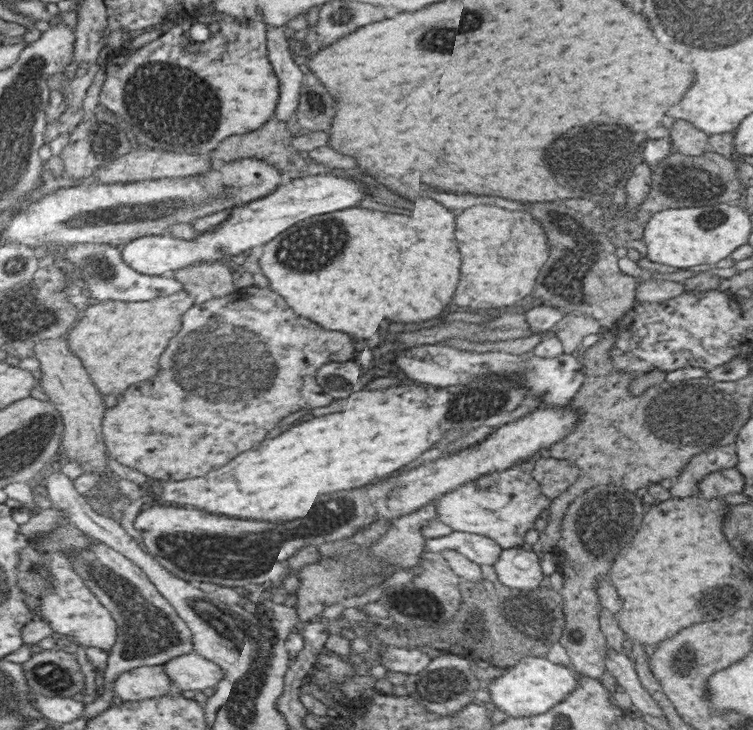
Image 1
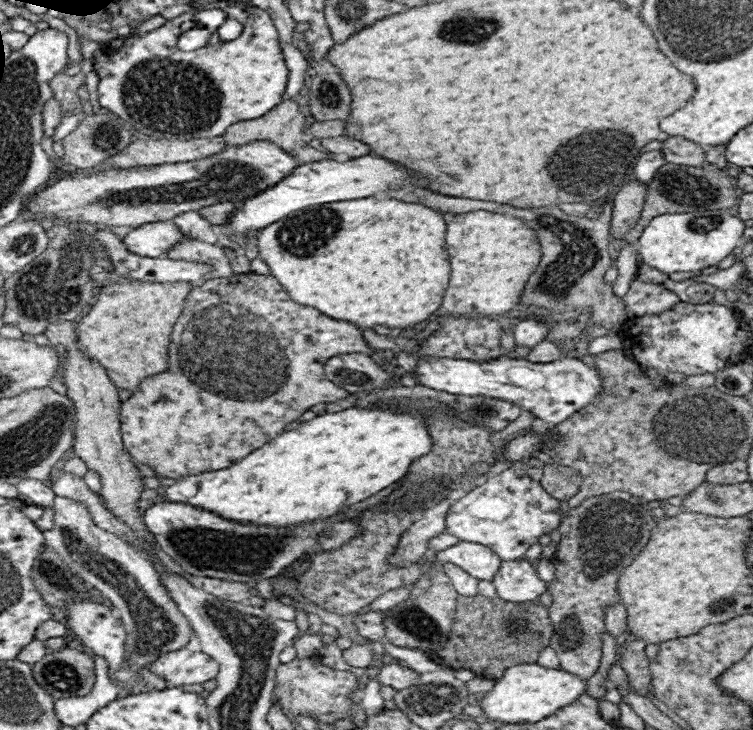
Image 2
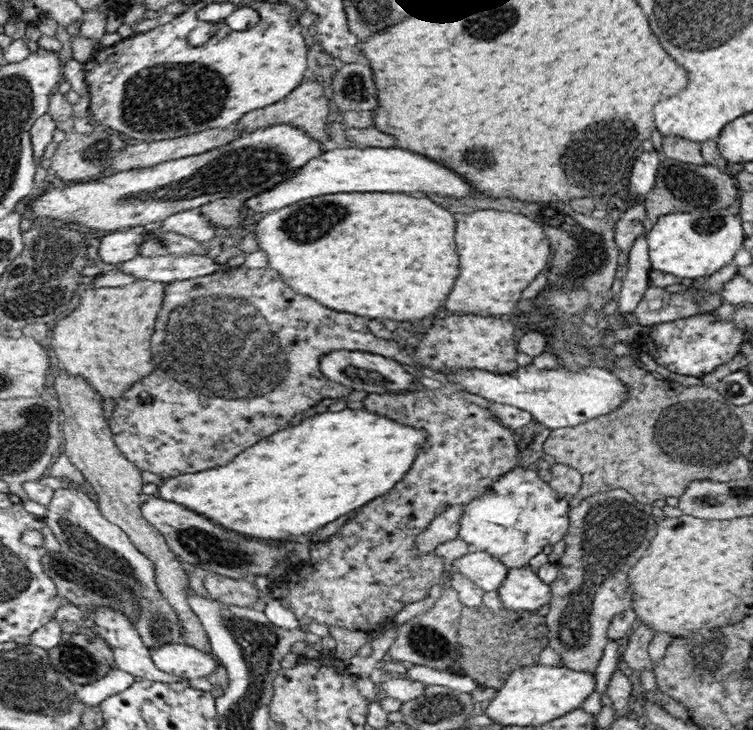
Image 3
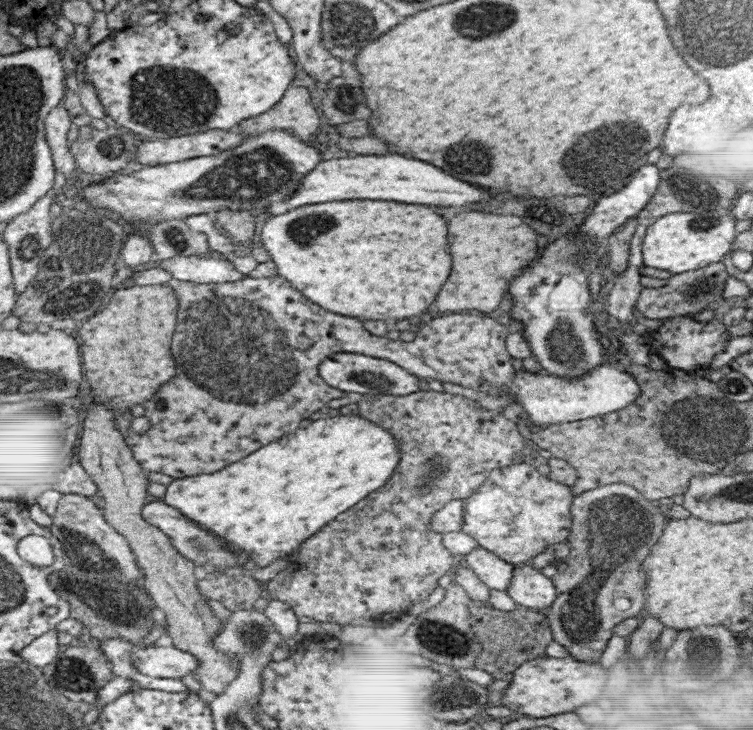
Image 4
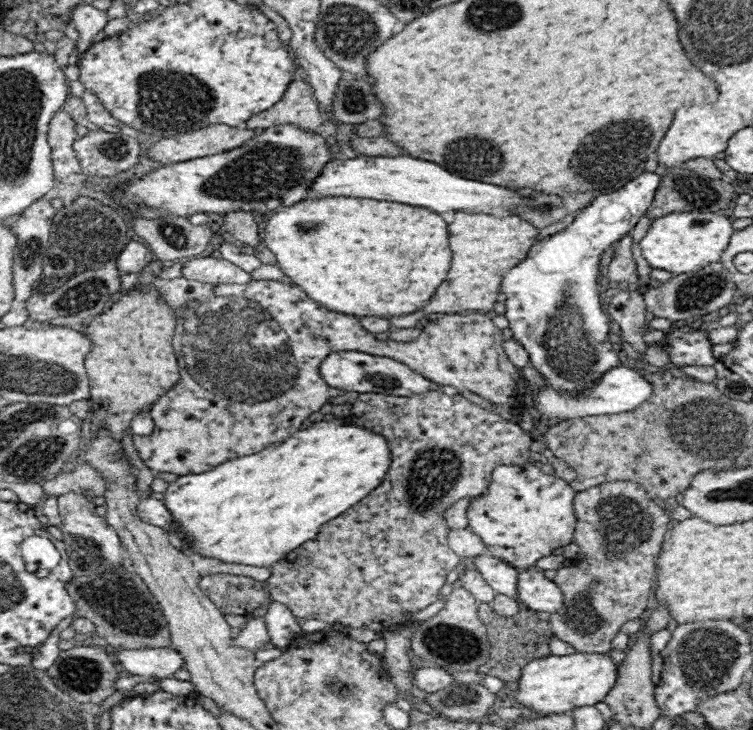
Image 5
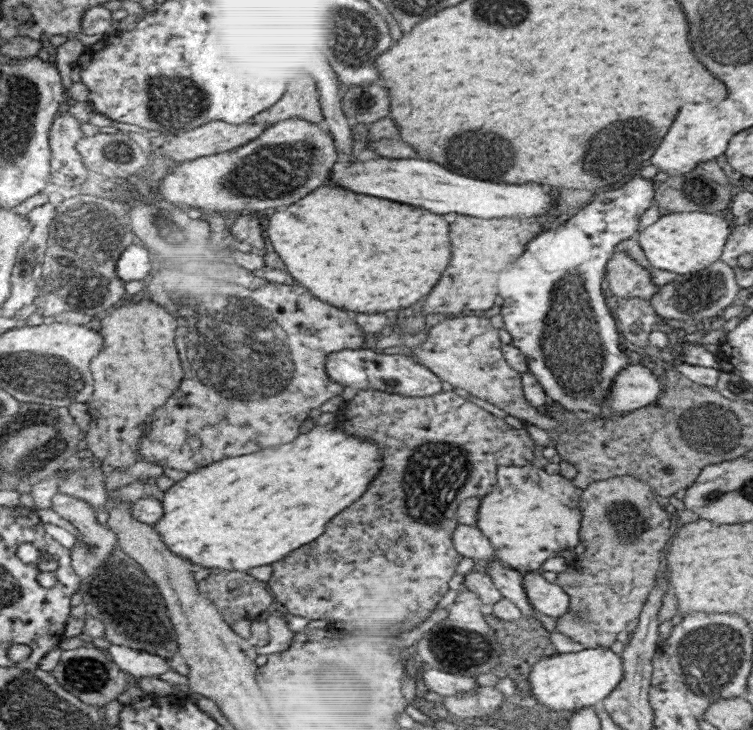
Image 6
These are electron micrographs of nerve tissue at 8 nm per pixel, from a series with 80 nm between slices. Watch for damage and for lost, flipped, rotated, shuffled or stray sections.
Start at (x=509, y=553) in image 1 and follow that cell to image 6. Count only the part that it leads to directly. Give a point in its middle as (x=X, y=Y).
(x=547, y=598)

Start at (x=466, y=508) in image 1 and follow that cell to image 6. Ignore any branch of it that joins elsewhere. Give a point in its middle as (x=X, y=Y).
(x=529, y=517)

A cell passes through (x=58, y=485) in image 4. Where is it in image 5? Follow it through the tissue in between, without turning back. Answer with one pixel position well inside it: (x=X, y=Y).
(x=84, y=480)

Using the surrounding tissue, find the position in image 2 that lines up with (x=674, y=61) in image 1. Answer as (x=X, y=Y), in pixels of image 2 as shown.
(x=667, y=72)

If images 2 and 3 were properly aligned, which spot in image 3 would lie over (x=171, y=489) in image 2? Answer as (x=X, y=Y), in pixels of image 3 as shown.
(x=165, y=486)

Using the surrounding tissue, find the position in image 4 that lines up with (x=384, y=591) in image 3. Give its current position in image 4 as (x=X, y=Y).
(x=384, y=582)

